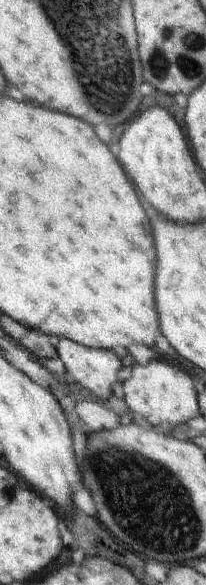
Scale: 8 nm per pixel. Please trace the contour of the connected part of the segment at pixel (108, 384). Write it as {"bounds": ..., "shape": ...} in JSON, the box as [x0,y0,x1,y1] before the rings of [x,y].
{"bounds":[55,337,123,401],"shape":[[[64,337],[58,341],[55,349],[66,371],[75,379],[74,383],[86,389],[87,393],[91,391],[104,401],[112,397],[112,385],[118,383],[118,372],[123,368],[117,355],[114,355],[112,351],[104,351],[104,349],[88,349]]]}

